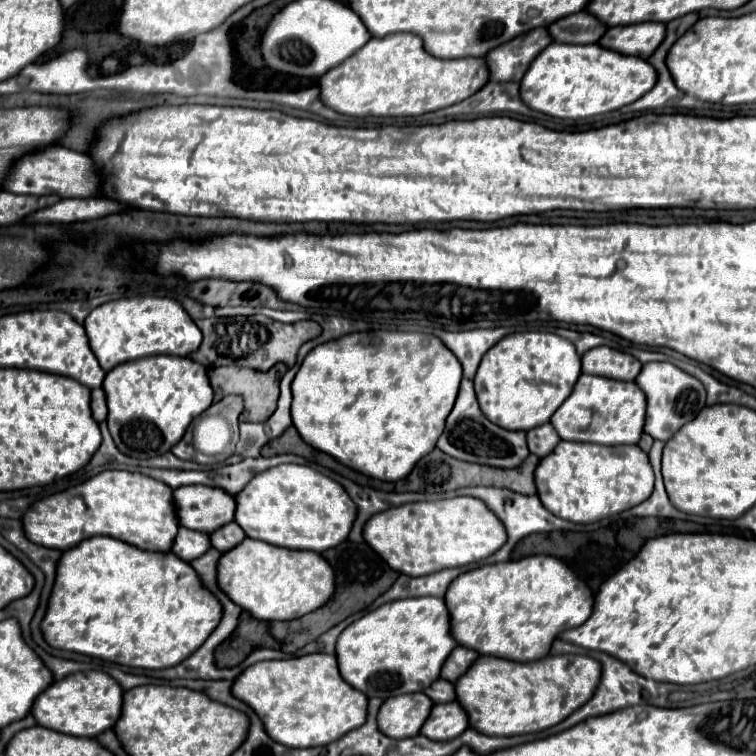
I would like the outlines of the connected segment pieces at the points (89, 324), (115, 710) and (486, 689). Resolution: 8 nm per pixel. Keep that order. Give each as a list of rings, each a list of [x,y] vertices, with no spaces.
[[[123,297],[109,301],[91,311],[85,319],[85,331],[103,371],[113,367],[159,353],[187,357],[199,349],[203,339],[199,327],[193,323],[183,305],[169,297]]]
[[[103,671],[73,673],[61,681],[51,683],[35,699],[31,715],[41,727],[73,737],[97,737],[101,731],[113,727],[115,721],[119,719],[121,699],[123,699],[123,689],[113,677],[105,675]]]
[[[547,655],[539,661],[529,663],[517,663],[507,661],[499,657],[479,657],[465,675],[461,675],[455,681],[455,695],[459,705],[465,709],[469,717],[469,727],[485,733],[485,735],[497,735],[497,737],[513,737],[513,735],[525,735],[525,733],[537,733],[543,729],[549,729],[569,717],[575,709],[579,709],[583,703],[587,703],[599,685],[601,679],[601,665],[585,655]]]

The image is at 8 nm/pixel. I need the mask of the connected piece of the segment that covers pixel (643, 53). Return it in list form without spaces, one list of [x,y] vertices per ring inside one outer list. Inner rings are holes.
[[[637,23],[631,27],[609,27],[599,39],[601,47],[647,59],[665,39],[663,23]]]

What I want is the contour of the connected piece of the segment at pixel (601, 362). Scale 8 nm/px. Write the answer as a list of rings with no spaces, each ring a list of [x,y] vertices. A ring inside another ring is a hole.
[[[595,347],[581,357],[583,373],[611,377],[617,381],[633,381],[641,371],[641,361],[629,353],[611,349],[611,347]]]

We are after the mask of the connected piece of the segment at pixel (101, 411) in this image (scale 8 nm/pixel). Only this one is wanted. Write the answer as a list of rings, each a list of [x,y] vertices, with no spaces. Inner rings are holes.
[[[93,389],[91,391],[91,411],[95,421],[105,421],[107,417],[107,405],[105,405],[105,393],[101,389]]]

